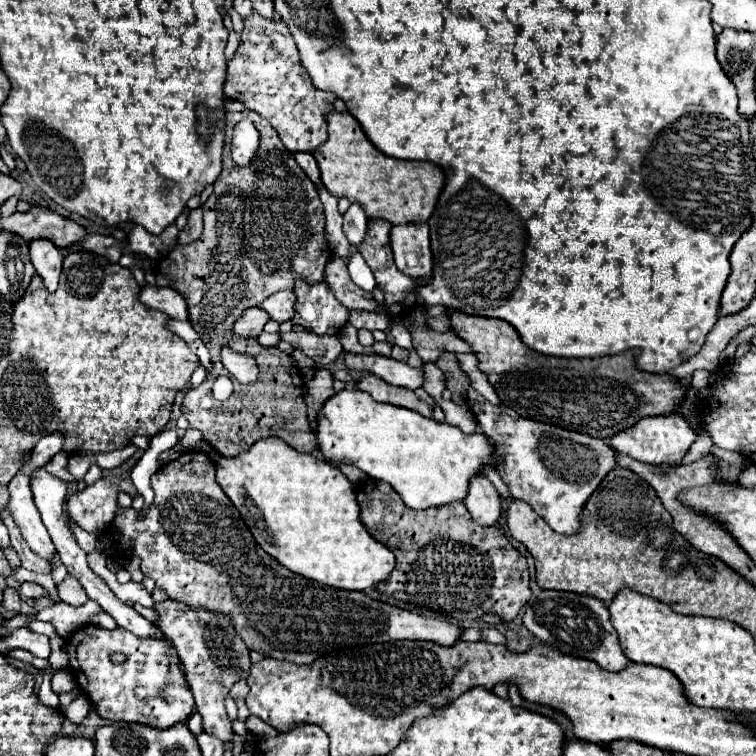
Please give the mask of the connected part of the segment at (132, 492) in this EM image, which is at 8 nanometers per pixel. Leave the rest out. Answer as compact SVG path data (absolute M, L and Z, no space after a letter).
M130 477L120 479L118 483L100 479L94 485L88 485L84 491L78 491L70 497L70 519L92 535L108 531L116 515L120 493L128 493L130 497L138 495L138 489Z

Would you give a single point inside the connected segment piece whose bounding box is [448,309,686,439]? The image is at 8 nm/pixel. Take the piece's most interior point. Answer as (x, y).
(601, 396)

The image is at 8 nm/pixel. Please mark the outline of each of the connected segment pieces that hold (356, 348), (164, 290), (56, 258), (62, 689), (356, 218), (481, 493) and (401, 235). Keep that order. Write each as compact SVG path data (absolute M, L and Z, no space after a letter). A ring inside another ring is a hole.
M346 326L339 333L339 339L344 351L354 354L375 354L373 347L372 350L369 350L358 342L357 333L358 330L354 326Z
M142 285L140 301L152 309L164 311L172 319L188 319L188 307L180 293L170 287L156 287L156 285Z
M36 239L30 243L30 259L36 275L42 277L48 291L56 291L58 277L62 271L62 251L48 239Z
M58 671L54 677L52 677L52 691L56 695L60 693L68 693L76 687L76 679L72 673L64 673L64 671Z
M350 205L344 213L344 233L352 245L360 245L368 231L368 217L360 205Z
M478 475L476 479L472 479L470 483L470 491L468 497L464 499L464 505L468 507L472 519L482 525L482 527L496 527L502 515L502 499L498 495L498 491L494 489L494 485Z
M428 223L394 225L390 231L390 245L400 273L412 279L426 279L432 275Z

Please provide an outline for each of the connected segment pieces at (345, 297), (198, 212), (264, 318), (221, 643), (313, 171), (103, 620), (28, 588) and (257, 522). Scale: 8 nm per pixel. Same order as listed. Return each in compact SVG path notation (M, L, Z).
M332 257L328 261L326 267L326 275L324 281L330 285L334 297L346 307L346 309L360 309L360 311L380 311L382 305L378 305L374 301L374 295L368 291L360 291L360 287L356 287L346 271L346 261Z
M194 209L188 217L186 229L180 231L180 235L178 235L178 243L180 245L194 243L196 239L200 239L200 235L202 235L202 209Z
M250 307L250 309L246 309L246 311L240 315L240 319L234 323L232 333L234 333L234 335L240 335L242 339L258 337L266 323L268 323L268 315L264 315L264 311L262 311L260 307Z
M172 599L164 603L154 603L158 613L158 627L178 649L184 675L196 699L196 709L202 715L204 731L216 735L222 743L230 743L234 737L232 721L226 715L224 699L228 697L234 683L248 679L250 671L250 651L246 643L236 635L234 623L228 615L218 615L218 611L208 611L204 607L188 607Z
M298 151L298 153L294 155L294 159L296 159L296 163L302 167L302 171L312 179L312 183L316 185L316 189L320 189L320 185L322 185L322 181L320 181L320 169L318 169L318 165L316 165L314 155L312 155L312 153L306 153L306 151Z
M104 611L96 613L96 615L92 617L92 623L94 623L94 625L100 625L100 627L104 627L104 629L116 629L116 627L118 627L116 621L114 621L108 613L104 613Z
M22 583L20 587L20 595L24 597L32 597L32 599L40 599L40 597L46 597L48 591L36 583Z
M268 437L232 459L220 457L216 481L240 511L256 543L292 573L330 587L364 591L394 569L394 553L372 539L358 519L352 483L324 459L298 453L282 439Z

